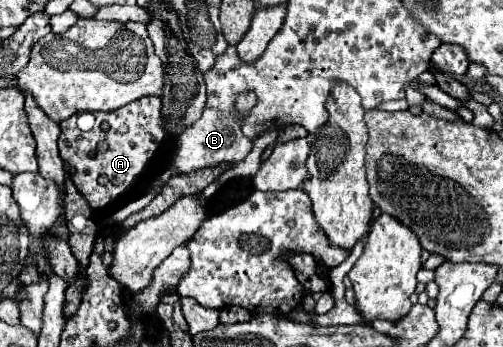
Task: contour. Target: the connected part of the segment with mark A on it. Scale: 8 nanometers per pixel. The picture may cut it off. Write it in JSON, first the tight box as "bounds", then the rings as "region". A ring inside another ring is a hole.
{"bounds":[60,97,166,209],"region":[[[142,97],[116,111],[94,113],[96,125],[88,133],[76,127],[76,117],[78,115],[72,115],[60,123],[60,157],[64,159],[64,165],[72,169],[72,181],[82,197],[90,203],[90,207],[104,209],[130,189],[130,185],[142,175],[162,145],[166,137],[162,103],[158,97]]]}

